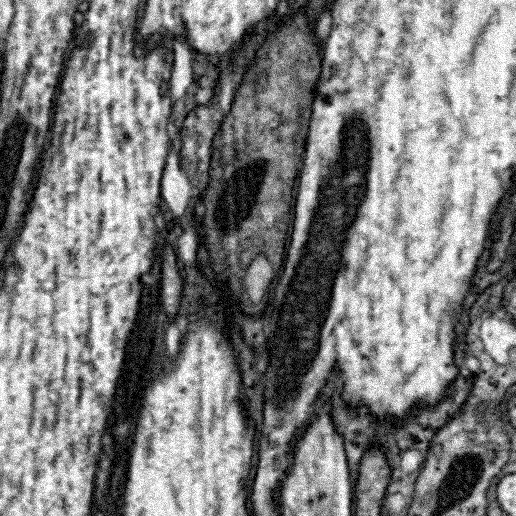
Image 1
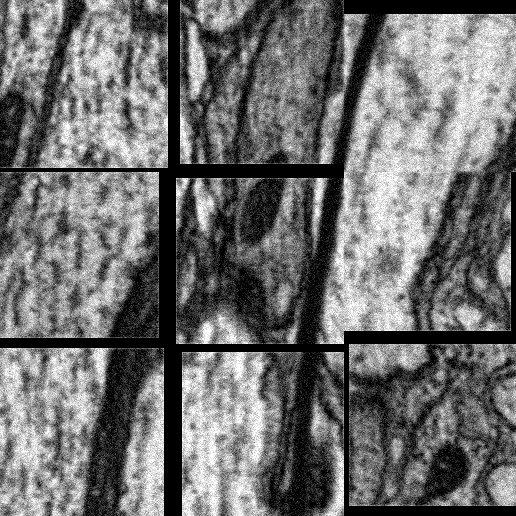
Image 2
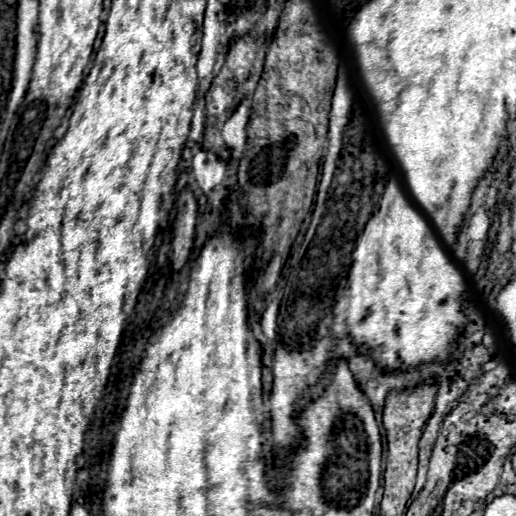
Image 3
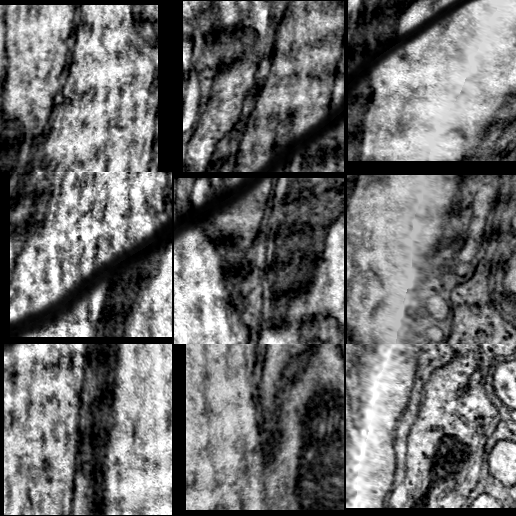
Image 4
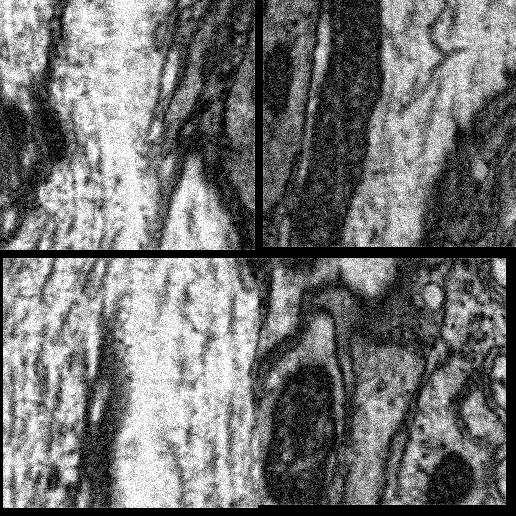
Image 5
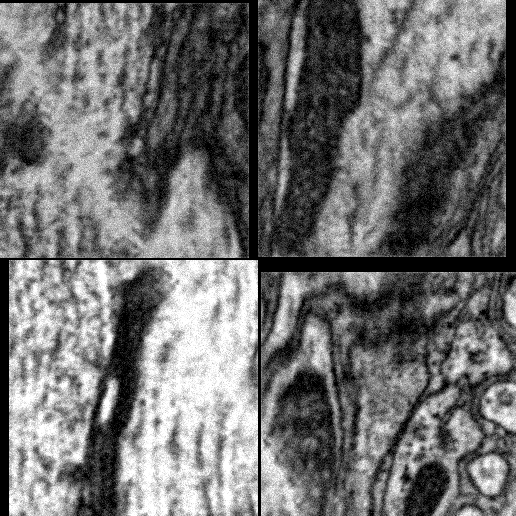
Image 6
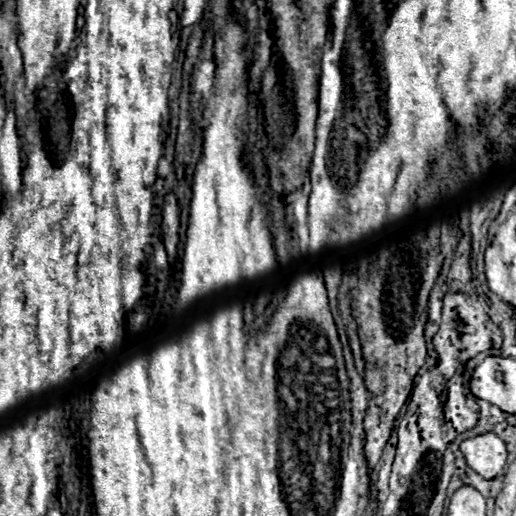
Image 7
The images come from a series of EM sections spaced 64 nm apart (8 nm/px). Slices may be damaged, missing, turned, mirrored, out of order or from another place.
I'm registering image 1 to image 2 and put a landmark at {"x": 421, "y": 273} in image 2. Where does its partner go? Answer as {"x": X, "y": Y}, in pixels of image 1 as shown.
{"x": 454, "y": 291}

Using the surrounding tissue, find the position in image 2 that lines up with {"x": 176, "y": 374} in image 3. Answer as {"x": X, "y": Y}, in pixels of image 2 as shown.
{"x": 192, "y": 385}

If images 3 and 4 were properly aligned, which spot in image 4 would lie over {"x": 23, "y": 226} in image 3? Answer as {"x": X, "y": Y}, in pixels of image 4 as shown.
{"x": 40, "y": 223}

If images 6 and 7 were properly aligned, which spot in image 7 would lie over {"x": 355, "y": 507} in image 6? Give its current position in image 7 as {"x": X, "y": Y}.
{"x": 368, "y": 483}

